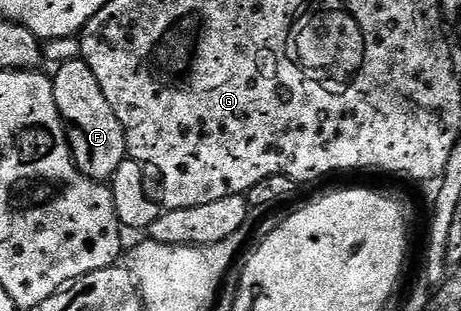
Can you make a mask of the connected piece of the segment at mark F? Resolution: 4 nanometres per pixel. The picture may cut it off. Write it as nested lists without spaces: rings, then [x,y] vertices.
[[[79,58],[66,61],[55,69],[52,85],[54,102],[66,125],[72,161],[84,176],[101,182],[111,181],[118,166],[122,166],[128,156],[128,147],[122,122],[118,122],[118,114],[110,110],[110,102],[106,102],[106,94],[102,94],[102,86],[98,86],[94,70],[90,70],[90,66],[86,66],[86,62]]]

